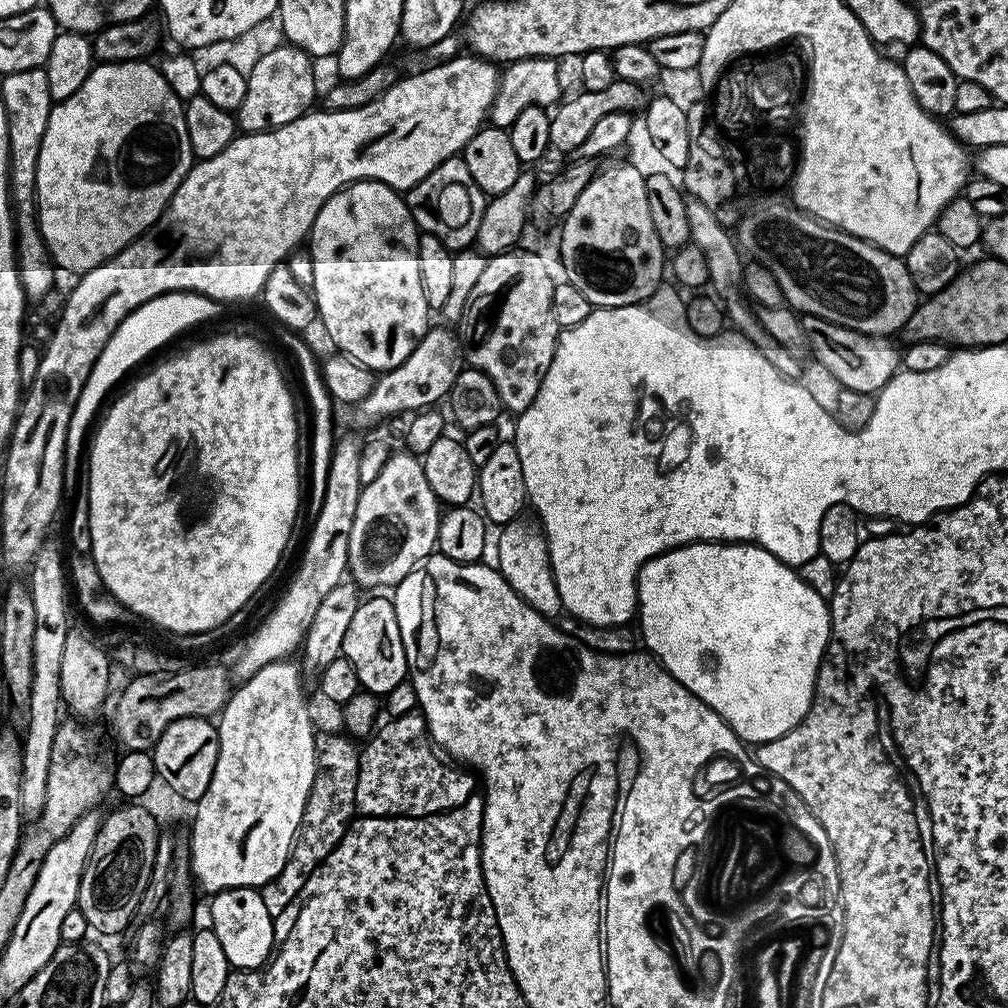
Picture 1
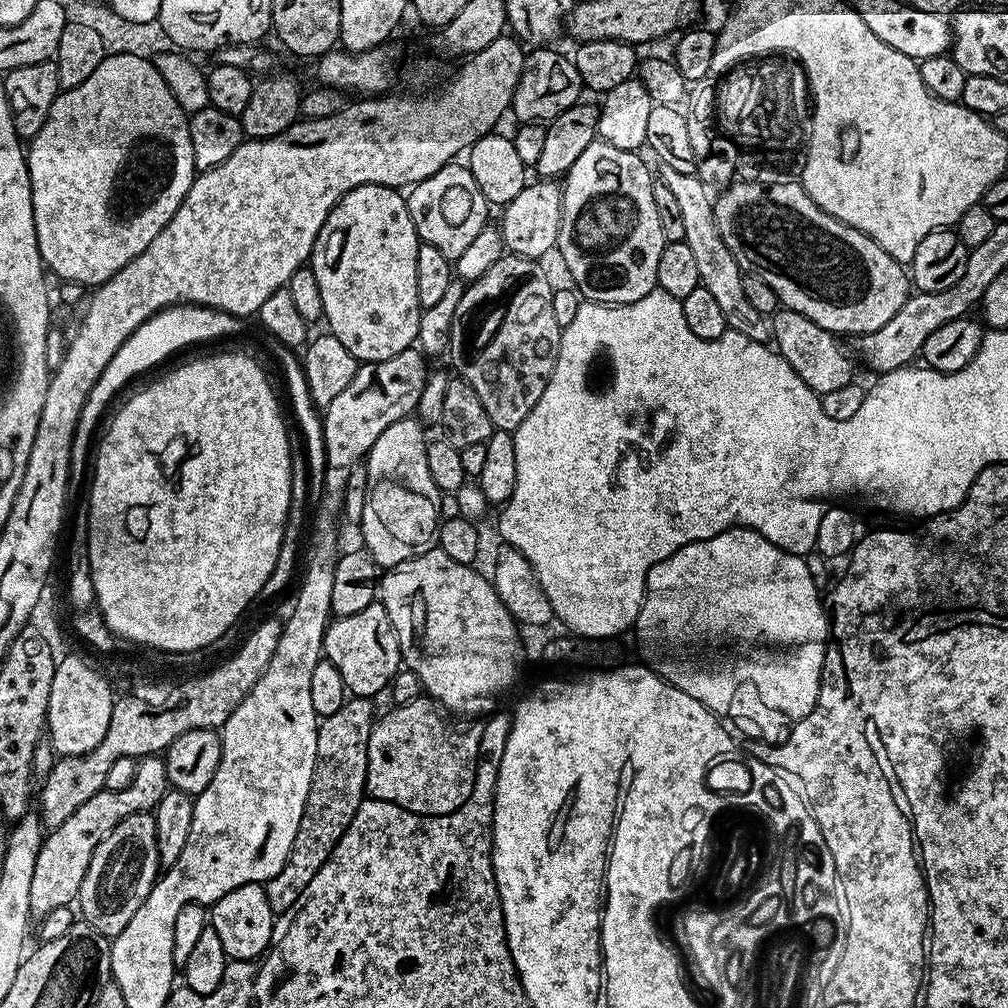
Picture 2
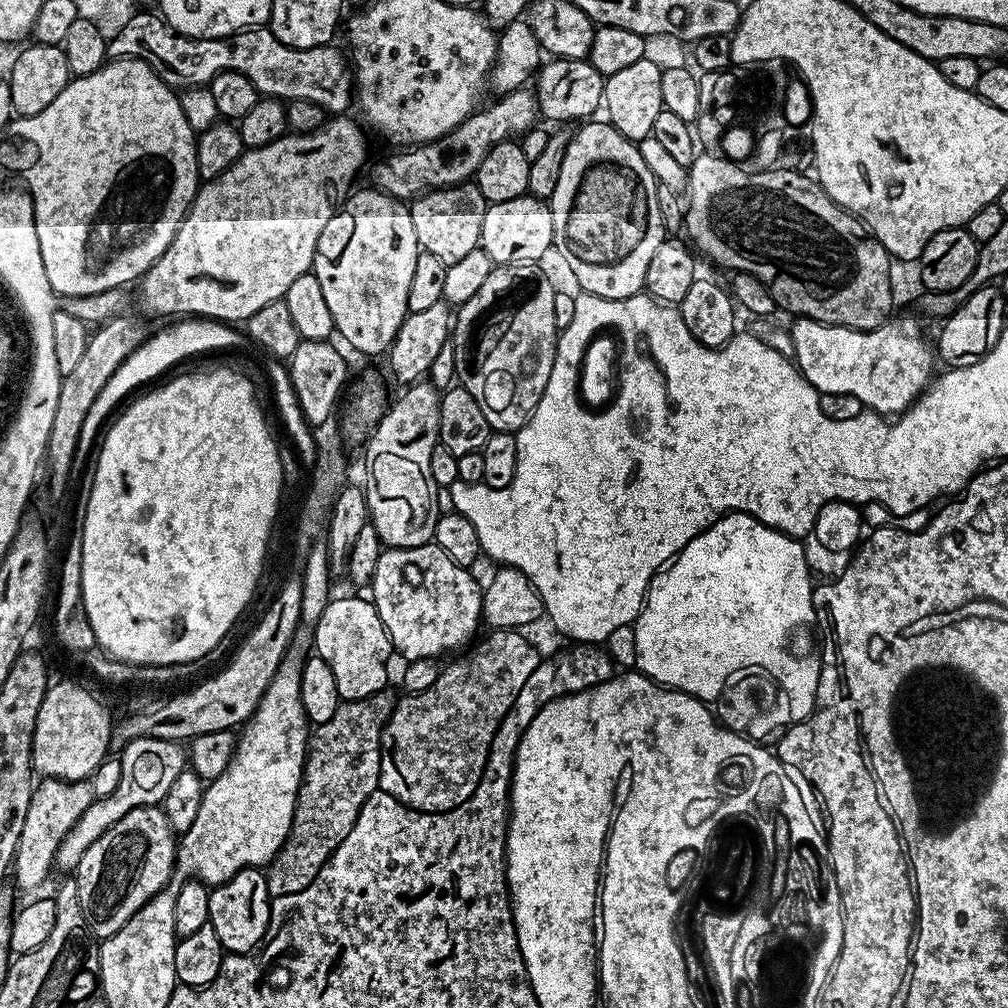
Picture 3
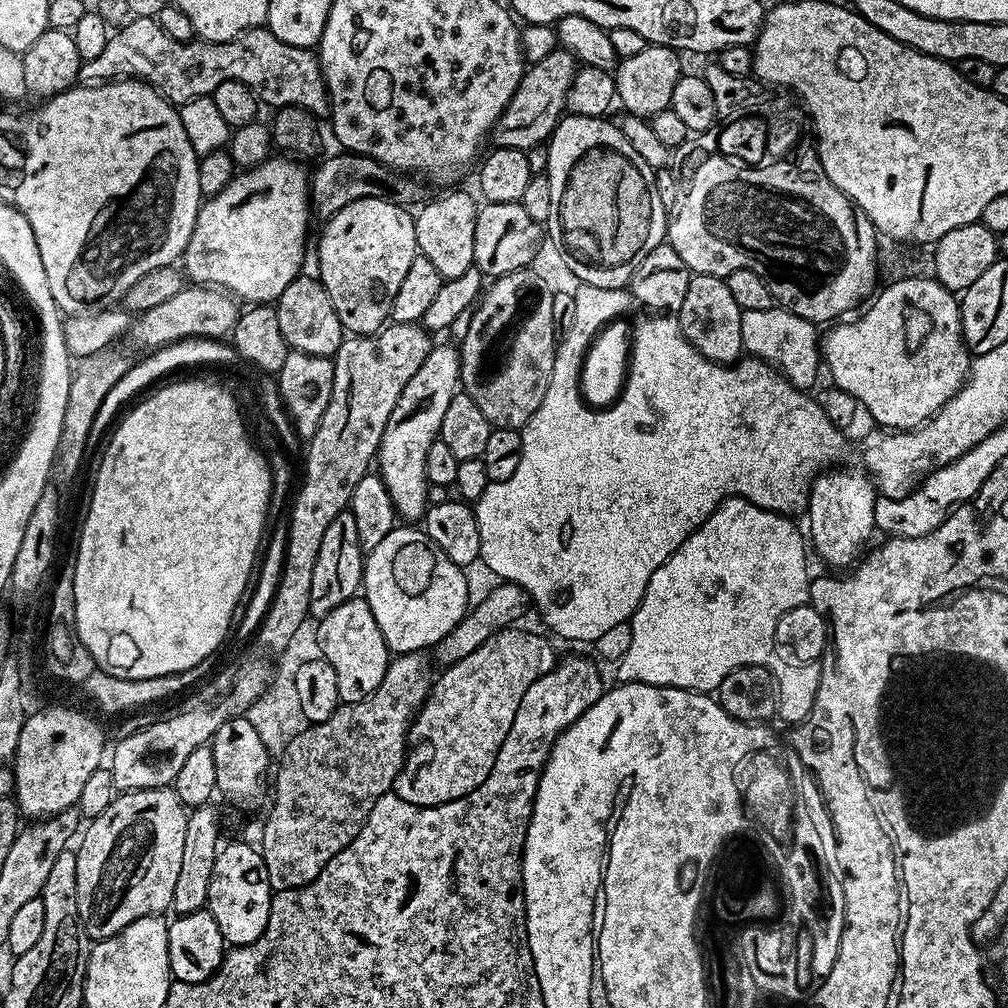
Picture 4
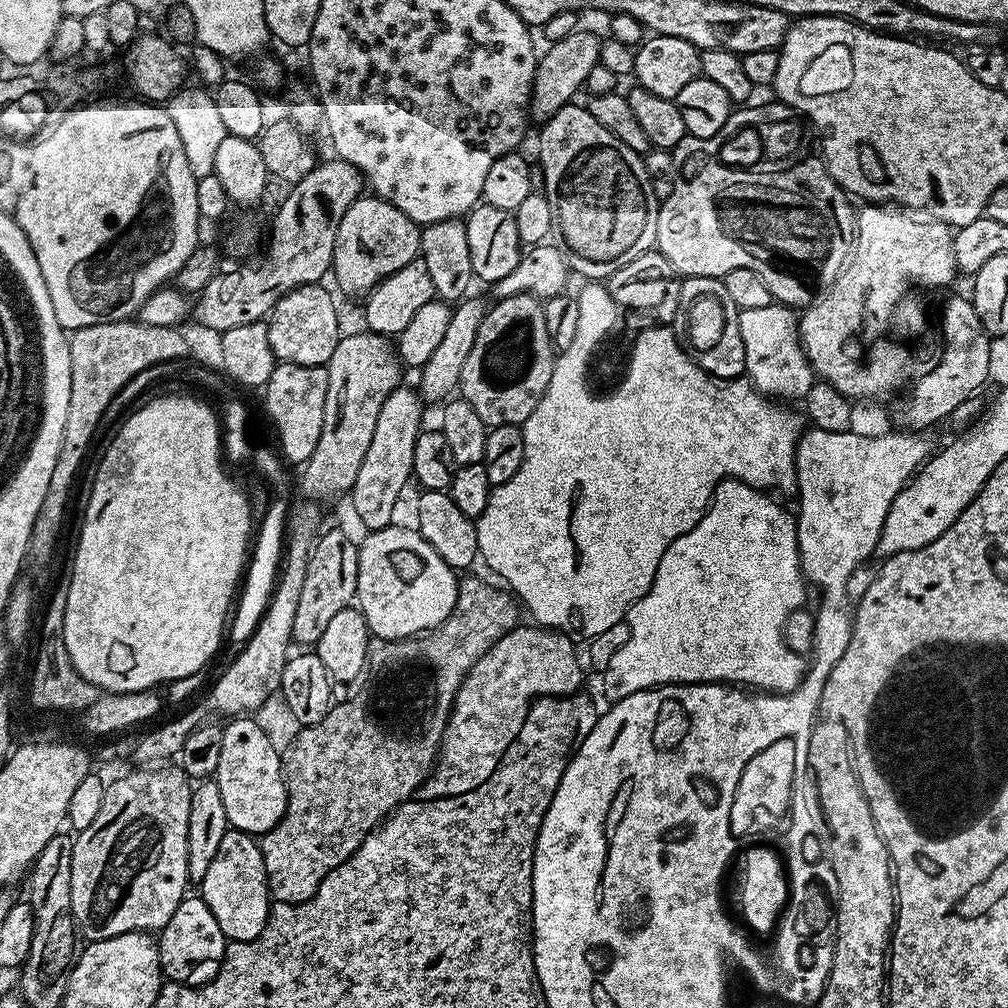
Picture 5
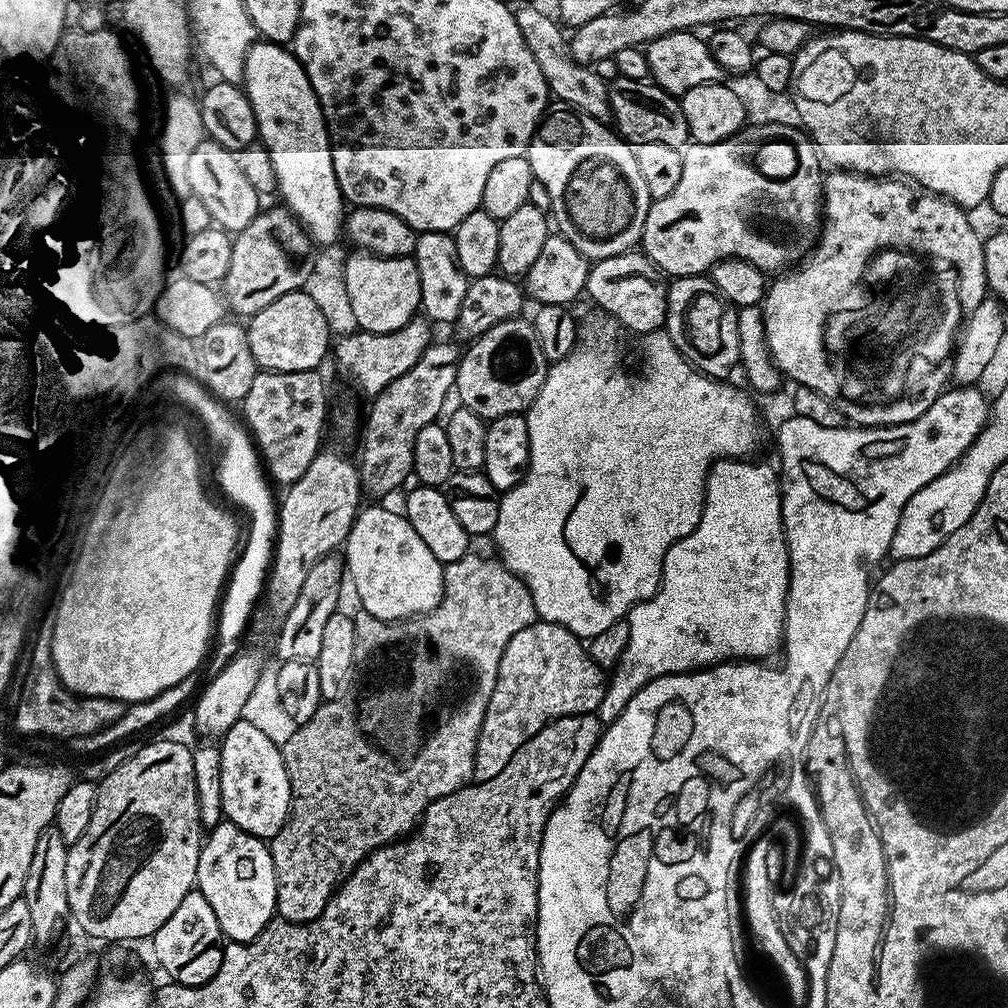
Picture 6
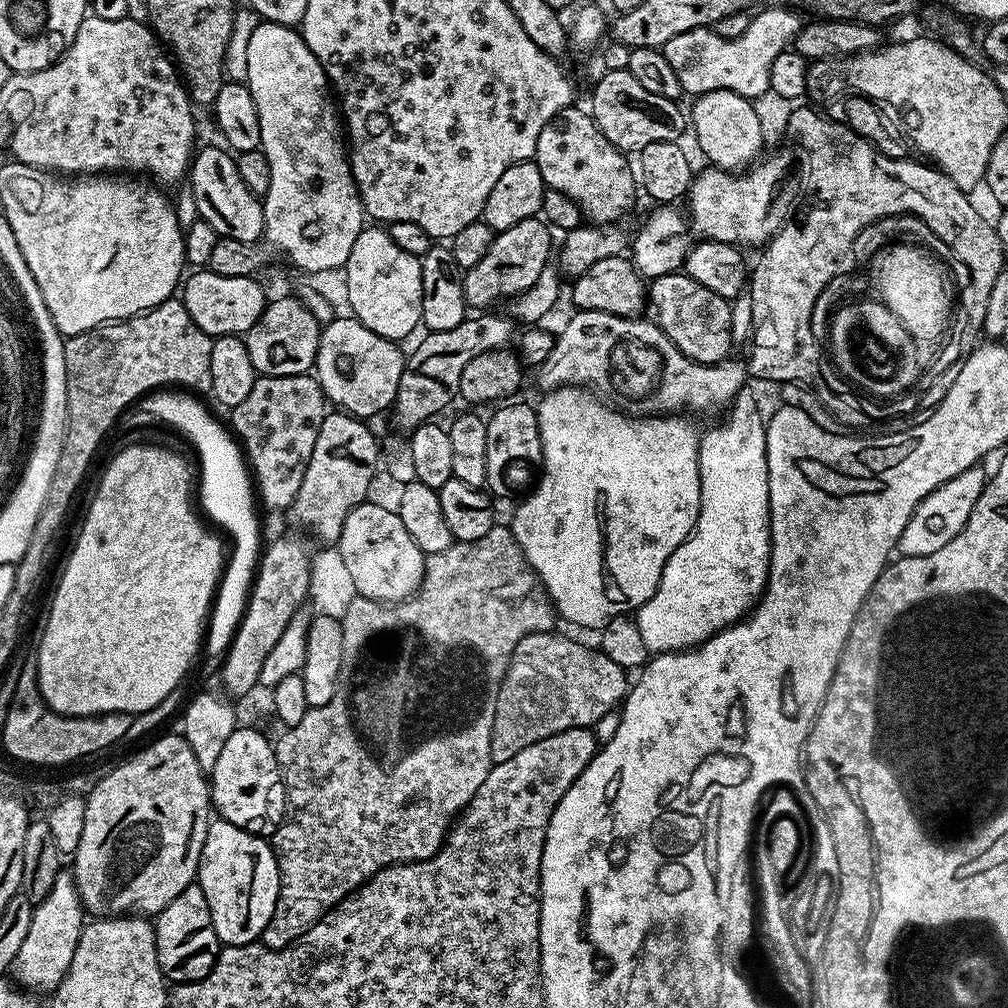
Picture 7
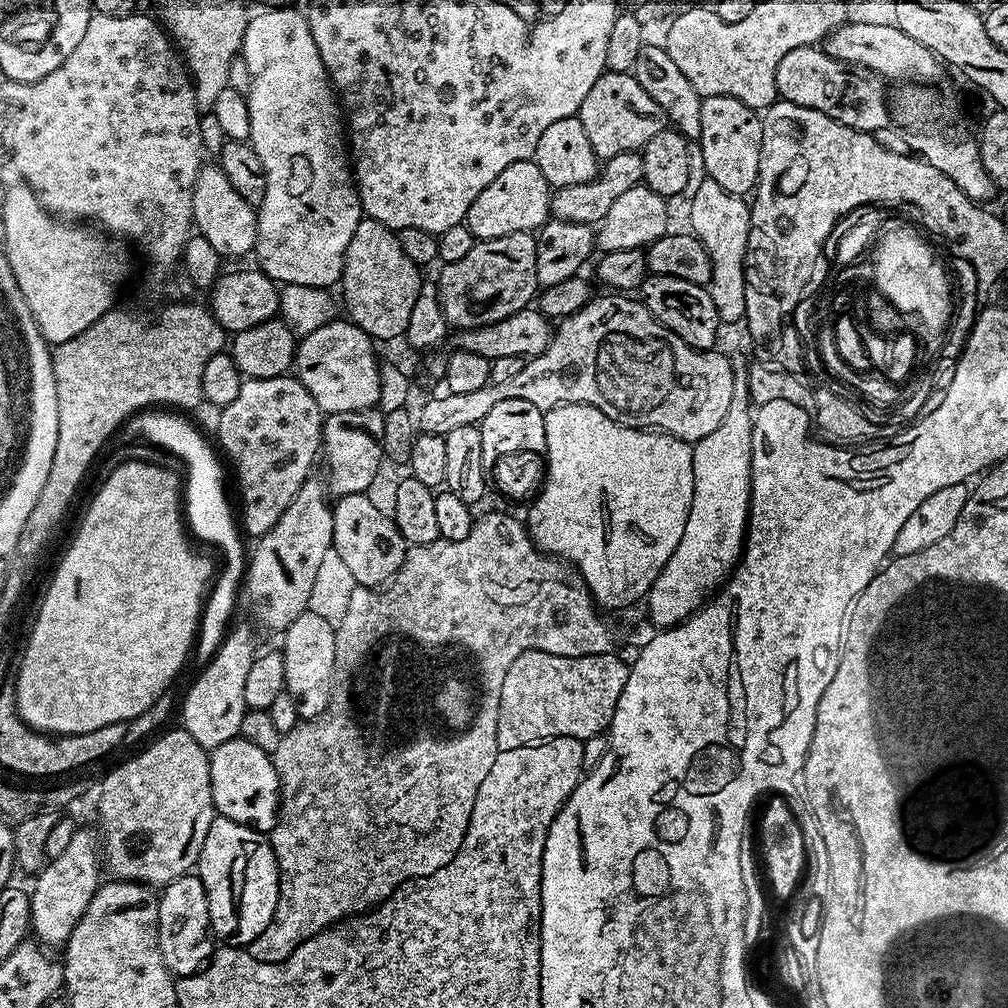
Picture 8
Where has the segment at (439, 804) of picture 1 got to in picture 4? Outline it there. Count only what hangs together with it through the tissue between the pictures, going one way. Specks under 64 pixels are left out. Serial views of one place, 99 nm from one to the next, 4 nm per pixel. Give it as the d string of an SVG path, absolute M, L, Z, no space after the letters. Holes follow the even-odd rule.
M509 626L486 638L486 642L482 642L482 646L473 653L447 665L444 673L435 677L424 704L408 727L404 764L394 785L396 795L419 808L433 808L471 797L472 784L480 788L480 780L486 780L484 772L488 772L488 764L492 764L492 756L496 756L496 744L504 747L500 736L505 736L504 726L514 722L514 714L518 714L518 706L526 690L530 690L530 686L534 686L534 682L557 663L558 656L542 635L522 630L520 626Z

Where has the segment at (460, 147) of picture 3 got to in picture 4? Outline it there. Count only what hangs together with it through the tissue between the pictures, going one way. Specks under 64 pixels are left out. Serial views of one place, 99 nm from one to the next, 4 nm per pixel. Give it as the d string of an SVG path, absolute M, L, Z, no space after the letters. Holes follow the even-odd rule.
M563 50L546 54L542 62L528 64L523 78L518 82L518 90L514 90L510 102L504 107L504 113L492 127L491 143L497 148L525 150L545 143L565 115L568 92L572 89L577 67L578 61ZM347 150L339 153L341 156L332 156L324 160L310 176L310 208L313 213L321 216L321 221L327 222L342 206L350 206L350 202L362 198L382 198L392 200L395 204L412 206L420 196L420 188L415 184L413 177L401 174L394 168L387 168L369 156L360 156L356 152Z

